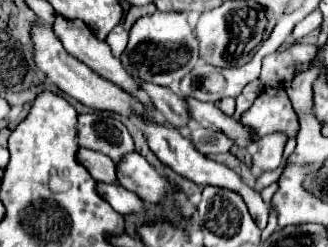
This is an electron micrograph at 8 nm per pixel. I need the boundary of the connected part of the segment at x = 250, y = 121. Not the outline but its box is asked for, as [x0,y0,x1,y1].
[241,91,299,141]

